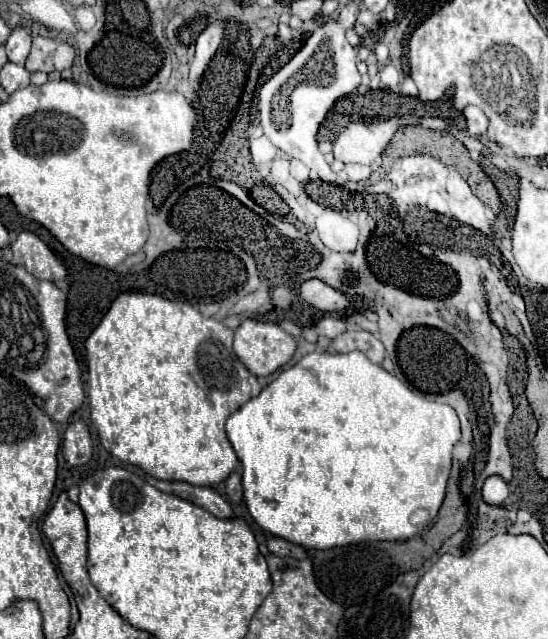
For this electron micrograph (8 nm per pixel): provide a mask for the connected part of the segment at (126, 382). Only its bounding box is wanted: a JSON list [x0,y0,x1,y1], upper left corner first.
[85,292,259,485]

